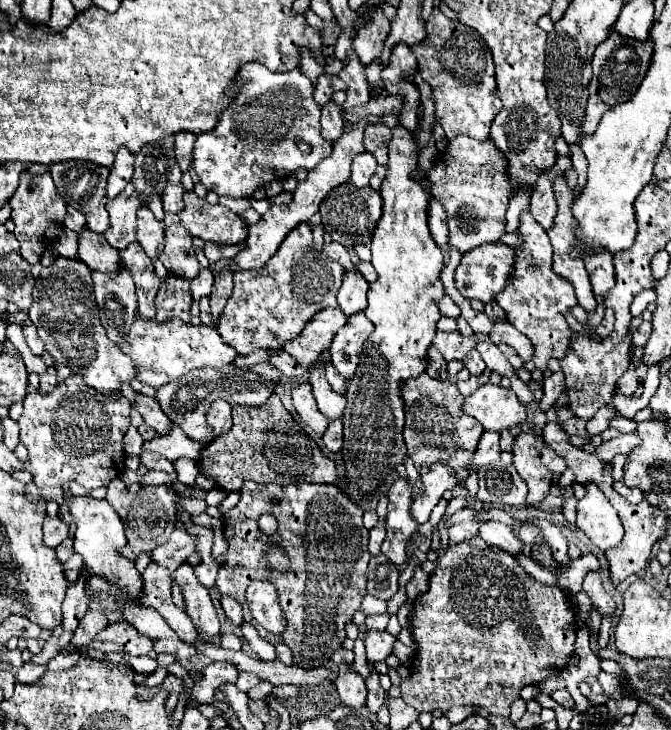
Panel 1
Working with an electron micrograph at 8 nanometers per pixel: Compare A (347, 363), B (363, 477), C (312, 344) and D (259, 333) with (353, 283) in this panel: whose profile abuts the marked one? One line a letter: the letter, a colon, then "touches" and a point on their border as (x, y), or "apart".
A: touches (355, 313)
B: touches (366, 297)
C: touches (341, 310)
D: touches (339, 287)

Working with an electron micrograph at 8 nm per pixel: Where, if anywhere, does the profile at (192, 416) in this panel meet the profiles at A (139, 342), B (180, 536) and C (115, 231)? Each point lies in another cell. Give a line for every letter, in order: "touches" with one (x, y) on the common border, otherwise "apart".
A: touches (192, 370)
B: apart
C: apart

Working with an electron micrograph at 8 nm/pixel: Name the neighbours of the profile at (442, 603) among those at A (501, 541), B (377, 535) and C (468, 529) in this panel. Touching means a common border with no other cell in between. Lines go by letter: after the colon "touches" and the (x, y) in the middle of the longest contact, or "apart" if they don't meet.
A: touches (495, 546)
B: apart
C: touches (463, 540)

